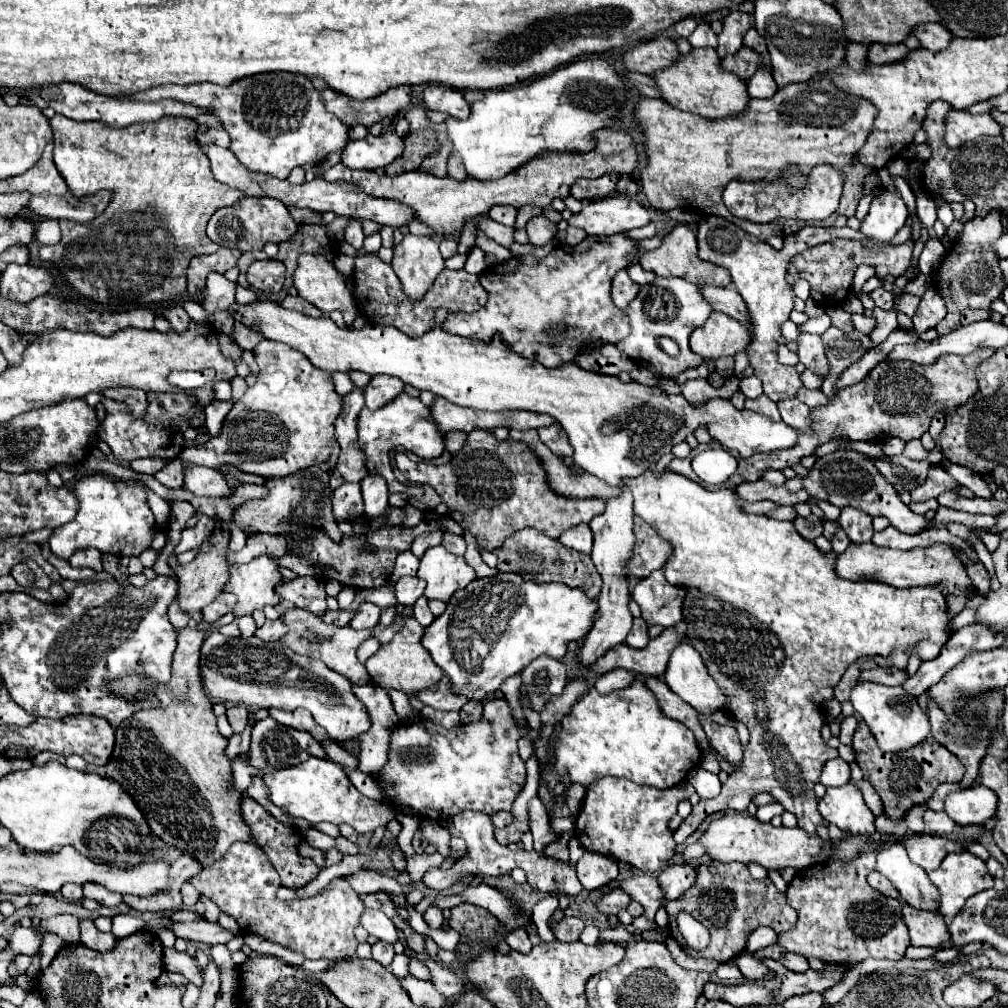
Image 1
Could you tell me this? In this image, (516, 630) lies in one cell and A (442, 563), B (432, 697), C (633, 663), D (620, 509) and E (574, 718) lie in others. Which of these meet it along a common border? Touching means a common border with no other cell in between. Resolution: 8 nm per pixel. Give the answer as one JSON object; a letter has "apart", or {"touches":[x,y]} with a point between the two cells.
{"A":{"touches":[460,589]},"B":{"touches":[453,689]},"C":"apart","D":{"touches":[593,621]},"E":"apart"}

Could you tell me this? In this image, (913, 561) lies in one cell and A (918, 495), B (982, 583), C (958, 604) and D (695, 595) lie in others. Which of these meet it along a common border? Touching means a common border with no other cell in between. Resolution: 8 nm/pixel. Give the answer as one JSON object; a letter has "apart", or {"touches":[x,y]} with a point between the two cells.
{"A":"apart","B":{"touches":[965,569]},"C":{"touches":[956,595]},"D":{"touches":[883,582]}}

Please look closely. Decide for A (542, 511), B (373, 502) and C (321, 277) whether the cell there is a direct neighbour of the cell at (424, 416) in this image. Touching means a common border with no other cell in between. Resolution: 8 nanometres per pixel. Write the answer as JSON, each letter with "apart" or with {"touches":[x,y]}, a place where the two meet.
{"A":{"touches":[404,451]},"B":{"touches":[383,478]},"C":"apart"}

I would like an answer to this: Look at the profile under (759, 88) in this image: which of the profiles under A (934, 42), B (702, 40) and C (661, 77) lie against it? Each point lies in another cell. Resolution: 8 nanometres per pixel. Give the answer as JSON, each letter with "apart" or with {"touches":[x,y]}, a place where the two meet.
{"A":"apart","B":"apart","C":{"touches":[747,91]}}

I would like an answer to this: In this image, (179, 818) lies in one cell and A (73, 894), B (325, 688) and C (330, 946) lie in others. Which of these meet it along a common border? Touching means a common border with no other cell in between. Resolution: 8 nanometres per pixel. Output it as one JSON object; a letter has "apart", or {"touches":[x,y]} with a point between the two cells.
{"A":"apart","B":{"touches":[198,669]},"C":{"touches":[226,852]}}

